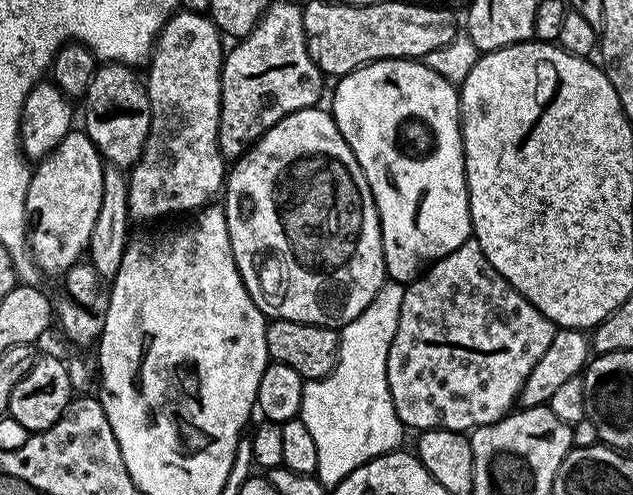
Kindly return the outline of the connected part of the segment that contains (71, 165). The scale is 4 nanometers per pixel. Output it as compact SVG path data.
M72 131L52 153L39 158L37 165L26 191L30 249L32 245L37 263L46 272L64 275L85 256L94 223L98 223L106 162L87 133Z

